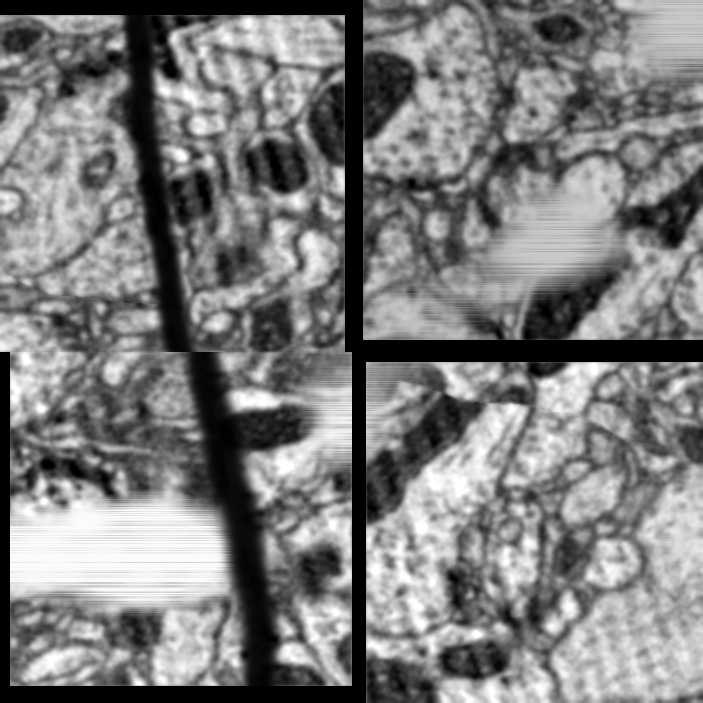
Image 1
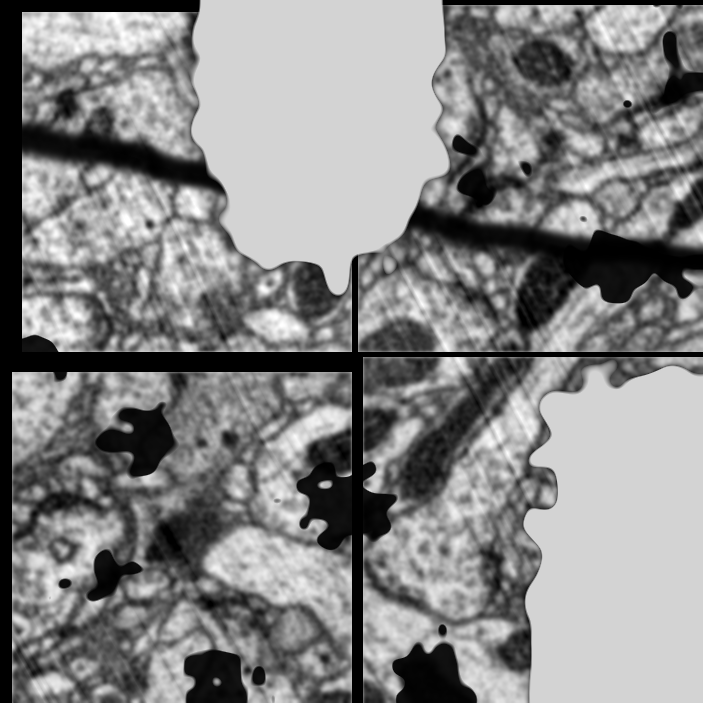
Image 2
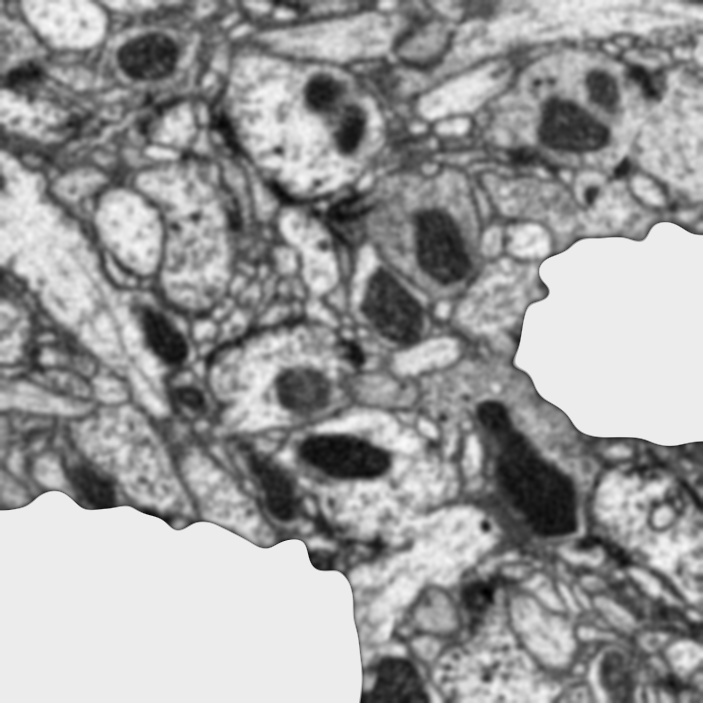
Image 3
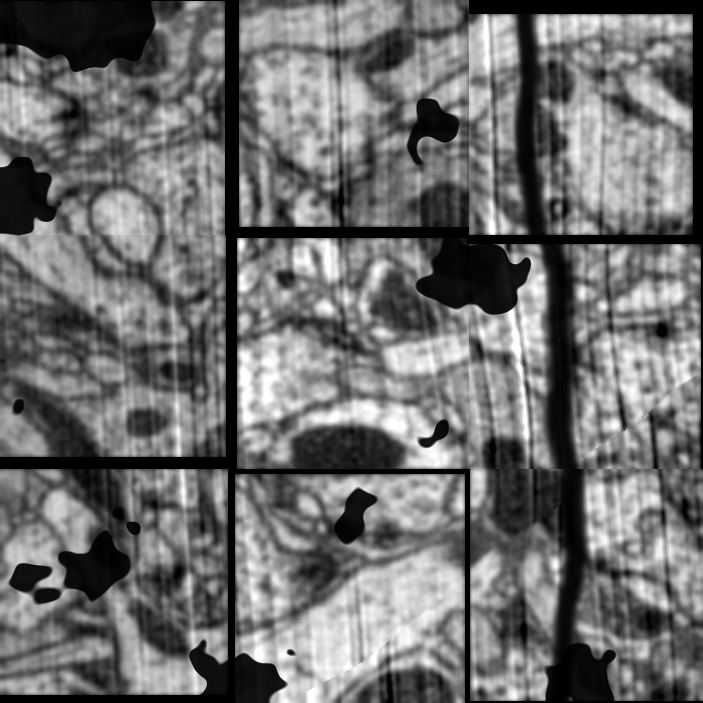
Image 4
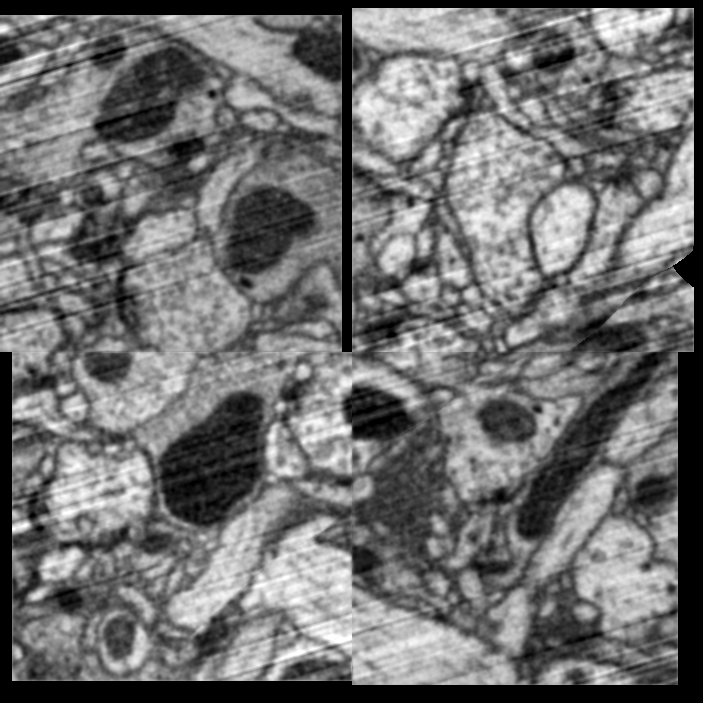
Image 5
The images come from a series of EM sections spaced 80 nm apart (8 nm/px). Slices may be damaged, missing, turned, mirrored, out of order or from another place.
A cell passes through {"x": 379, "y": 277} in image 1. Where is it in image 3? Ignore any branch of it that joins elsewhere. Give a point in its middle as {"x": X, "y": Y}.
{"x": 320, "y": 272}

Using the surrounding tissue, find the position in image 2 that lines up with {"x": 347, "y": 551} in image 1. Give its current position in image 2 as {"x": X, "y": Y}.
{"x": 402, "y": 566}

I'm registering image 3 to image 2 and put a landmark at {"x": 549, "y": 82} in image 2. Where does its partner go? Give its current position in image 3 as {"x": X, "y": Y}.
{"x": 145, "y": 71}

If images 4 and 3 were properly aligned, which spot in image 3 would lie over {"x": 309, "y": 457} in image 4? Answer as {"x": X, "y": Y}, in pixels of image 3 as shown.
{"x": 299, "y": 464}

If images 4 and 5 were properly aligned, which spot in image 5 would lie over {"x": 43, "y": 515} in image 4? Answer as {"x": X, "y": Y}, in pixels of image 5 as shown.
{"x": 608, "y": 508}

